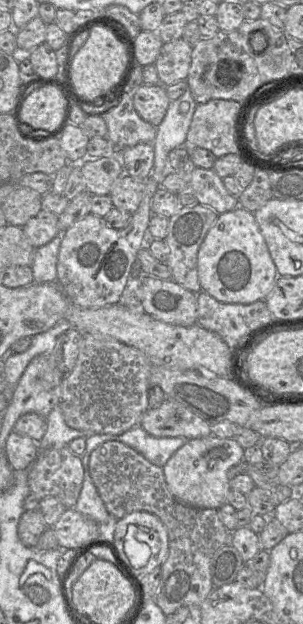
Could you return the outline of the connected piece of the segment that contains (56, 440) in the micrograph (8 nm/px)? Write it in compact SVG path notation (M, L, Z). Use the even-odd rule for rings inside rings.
M56 405L49 415L46 417L46 432L40 442L39 452L50 448L62 448L68 446L75 438L87 438L91 433L84 433L69 427L63 418L63 414L59 405Z

